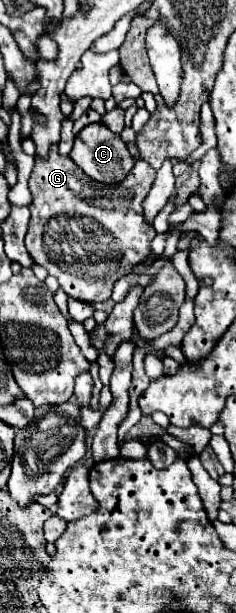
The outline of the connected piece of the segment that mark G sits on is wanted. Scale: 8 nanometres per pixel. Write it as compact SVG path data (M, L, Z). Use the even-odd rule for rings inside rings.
M50 145L48 157L36 157L32 175L30 175L30 193L32 193L32 203L30 203L30 223L28 223L28 233L26 233L26 249L30 253L30 257L42 265L48 275L56 277L60 283L60 289L66 291L68 297L78 299L82 303L100 303L106 301L112 293L112 285L124 277L130 269L130 265L134 263L142 263L148 255L150 255L150 243L156 237L156 229L144 219L144 209L142 203L154 183L156 171L146 163L146 161L136 161L136 165L132 167L132 171L128 173L128 177L122 183L114 183L114 185L104 185L98 183L94 179L90 179L88 175L84 175L84 171L70 159L70 157L62 157L58 153L56 145ZM80 217L88 217L90 221L96 223L96 227L102 229L102 235L112 235L116 243L120 243L122 247L122 255L116 259L106 259L106 257L80 257L80 241L86 241L86 229L82 235L80 229Z

